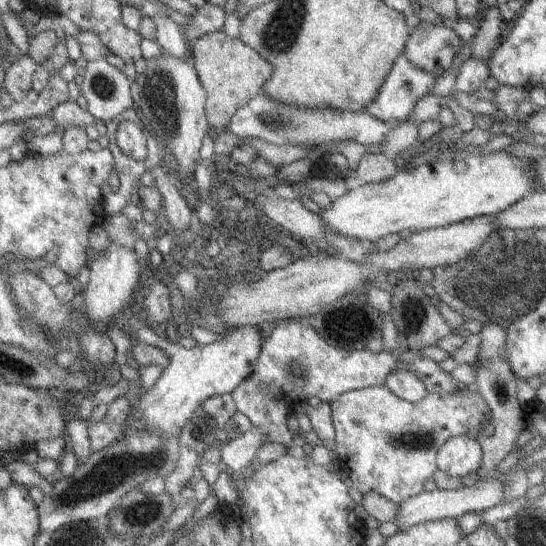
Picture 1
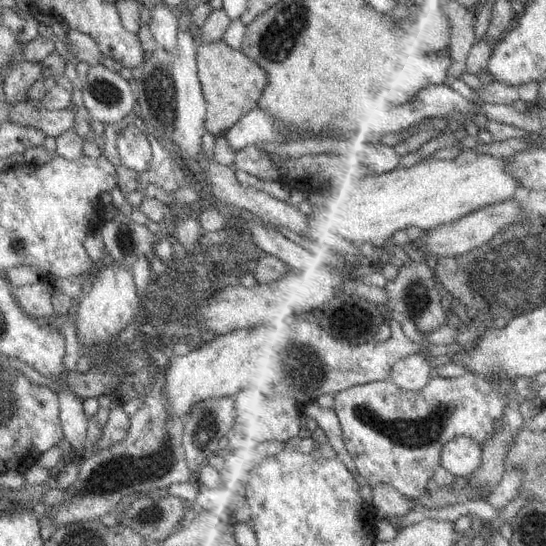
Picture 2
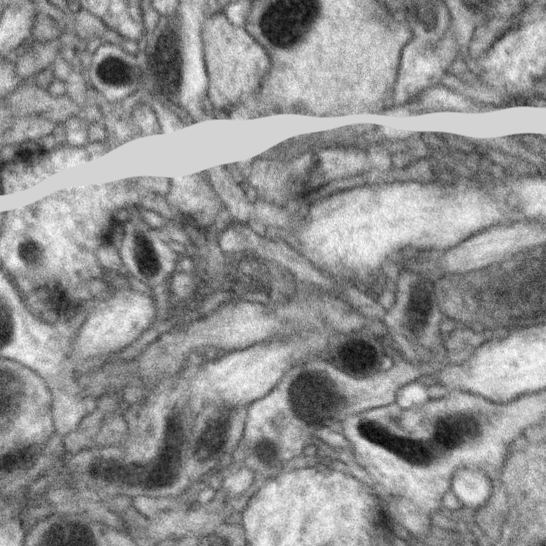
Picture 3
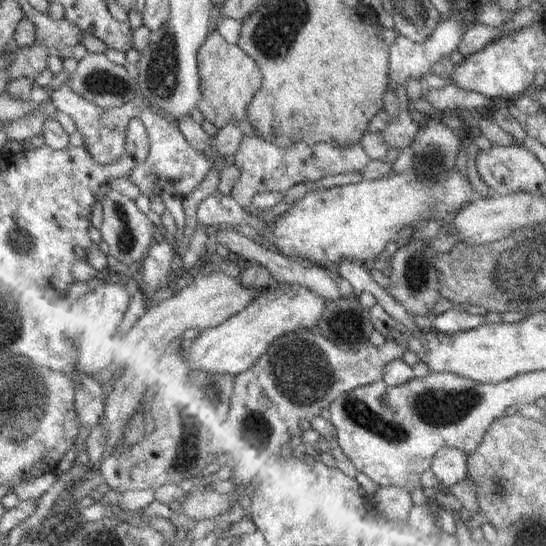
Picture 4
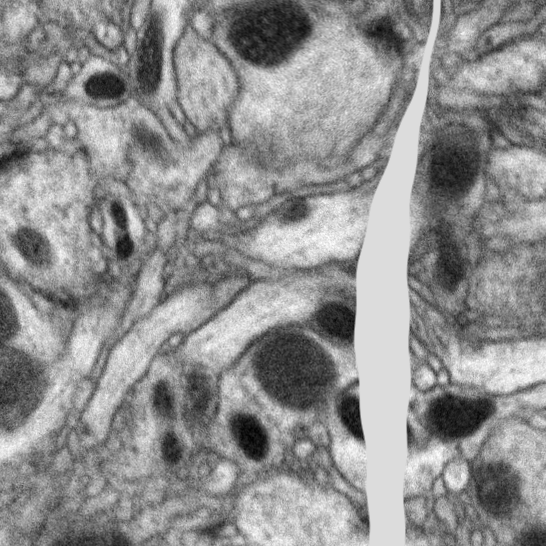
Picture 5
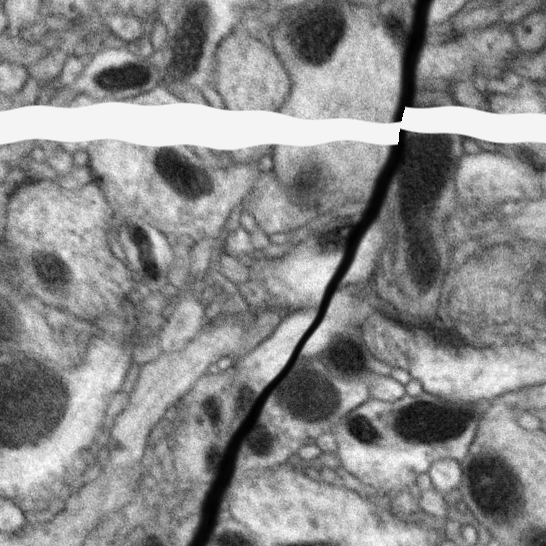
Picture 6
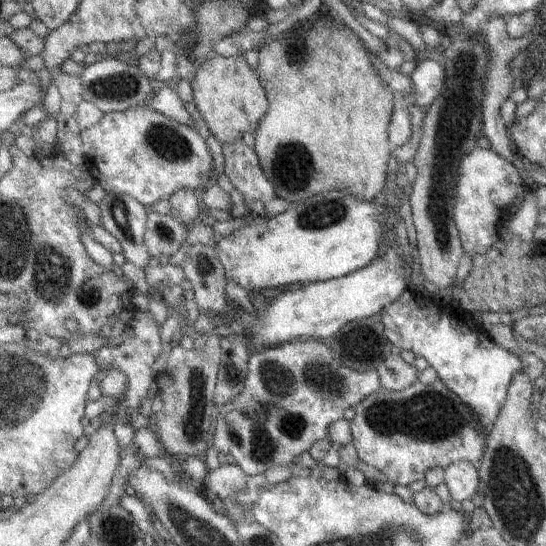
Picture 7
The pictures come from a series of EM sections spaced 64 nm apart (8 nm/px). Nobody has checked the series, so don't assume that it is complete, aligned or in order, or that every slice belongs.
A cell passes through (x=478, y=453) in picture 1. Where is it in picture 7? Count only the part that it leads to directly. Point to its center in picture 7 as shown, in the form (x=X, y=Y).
(x=463, y=480)

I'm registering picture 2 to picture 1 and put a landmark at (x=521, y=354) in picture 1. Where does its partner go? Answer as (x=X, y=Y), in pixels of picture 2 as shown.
(x=523, y=348)

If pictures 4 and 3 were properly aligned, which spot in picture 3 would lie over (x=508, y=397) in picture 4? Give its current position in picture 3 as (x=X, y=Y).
(x=521, y=418)

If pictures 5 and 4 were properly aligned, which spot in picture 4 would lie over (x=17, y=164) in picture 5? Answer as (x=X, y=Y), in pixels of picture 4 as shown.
(x=13, y=163)

